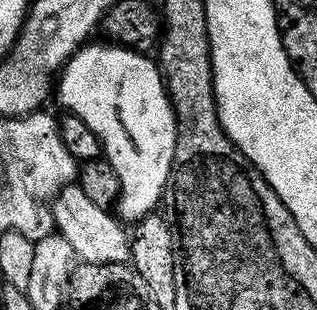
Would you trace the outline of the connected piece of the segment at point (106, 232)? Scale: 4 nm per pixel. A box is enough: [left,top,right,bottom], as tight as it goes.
[50,185,129,265]

